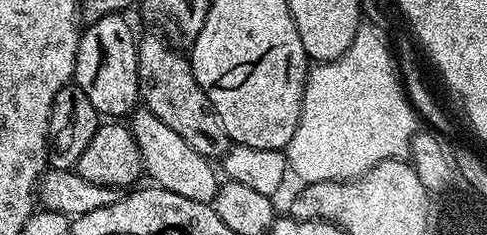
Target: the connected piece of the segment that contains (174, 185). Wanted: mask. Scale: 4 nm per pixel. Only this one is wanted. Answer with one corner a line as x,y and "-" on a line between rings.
146,108
136,109
130,115
129,125
139,145
139,156
143,159
146,177
151,177
150,181
154,185
169,192
177,192
177,196
185,196
189,200
214,203
221,178
219,174
219,178
215,175
217,166
212,159
201,156
201,152
193,152
193,148
189,148
189,144
185,144
185,140
181,140
173,128
169,128
169,124
157,120
157,116
153,116
153,112

